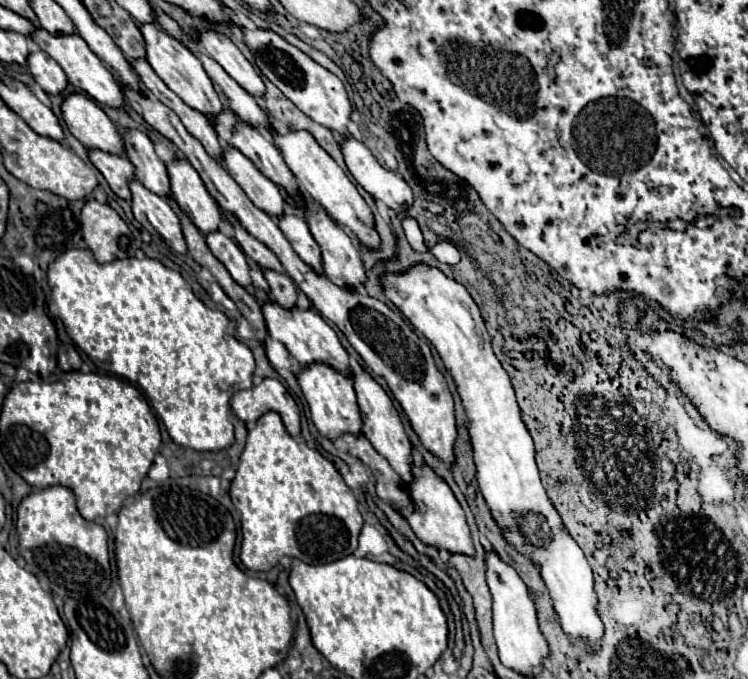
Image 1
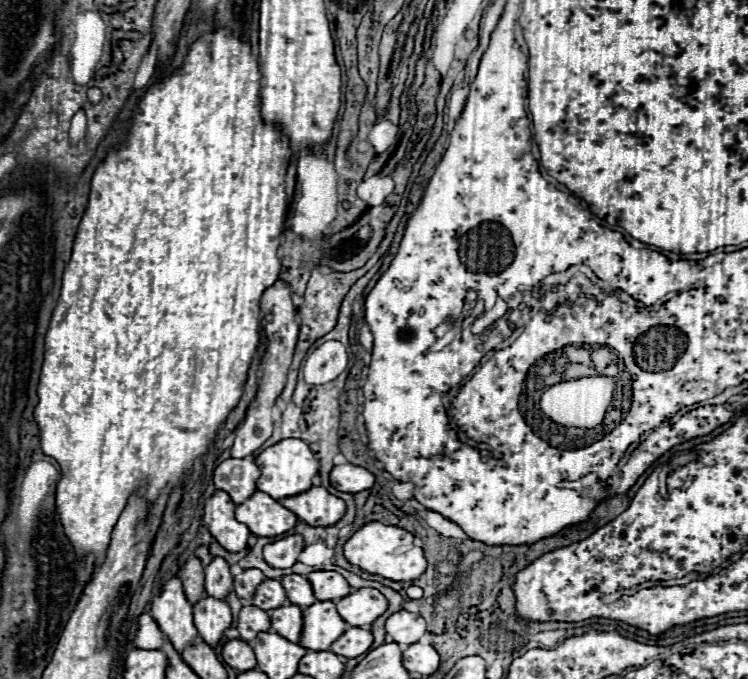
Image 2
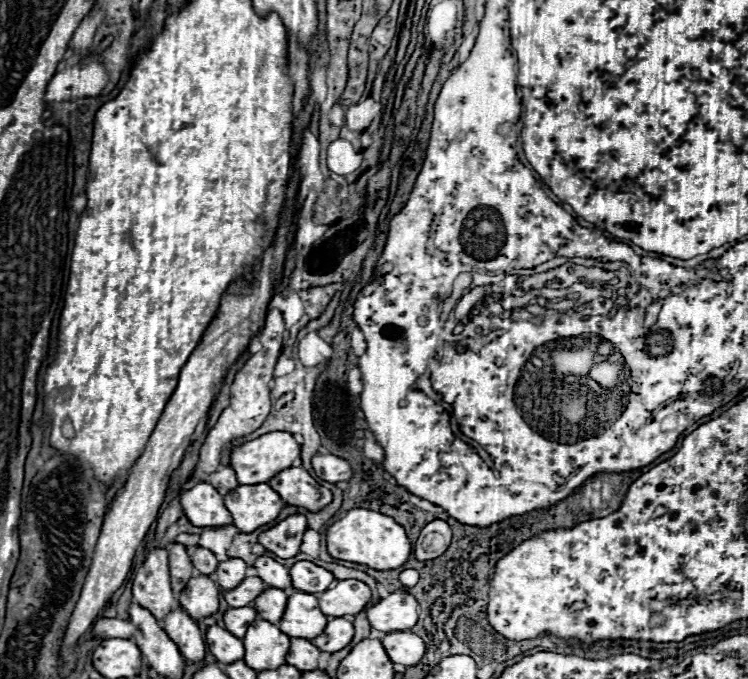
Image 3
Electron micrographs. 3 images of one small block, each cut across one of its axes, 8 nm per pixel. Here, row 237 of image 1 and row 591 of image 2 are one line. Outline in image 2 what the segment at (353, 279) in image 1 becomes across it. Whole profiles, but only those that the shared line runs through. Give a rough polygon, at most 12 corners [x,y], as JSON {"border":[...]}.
{"border":[[316,570],[306,578],[318,600],[348,596],[348,582],[338,572]]}

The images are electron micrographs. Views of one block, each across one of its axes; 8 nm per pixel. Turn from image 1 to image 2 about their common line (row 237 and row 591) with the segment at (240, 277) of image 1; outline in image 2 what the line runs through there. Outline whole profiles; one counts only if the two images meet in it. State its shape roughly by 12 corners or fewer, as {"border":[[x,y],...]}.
{"border":[[220,556],[204,568],[210,596],[226,598],[234,578]]}

